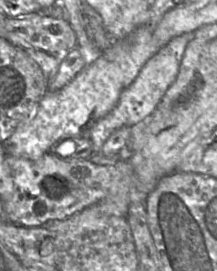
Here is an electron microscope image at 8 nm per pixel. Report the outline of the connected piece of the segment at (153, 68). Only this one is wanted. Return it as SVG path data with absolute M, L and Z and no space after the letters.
M194 32L176 36L146 62L131 85L121 93L119 101L113 110L93 123L90 131L92 154L100 153L105 141L116 130L145 122L152 115L168 88L176 80L185 48L194 39Z

